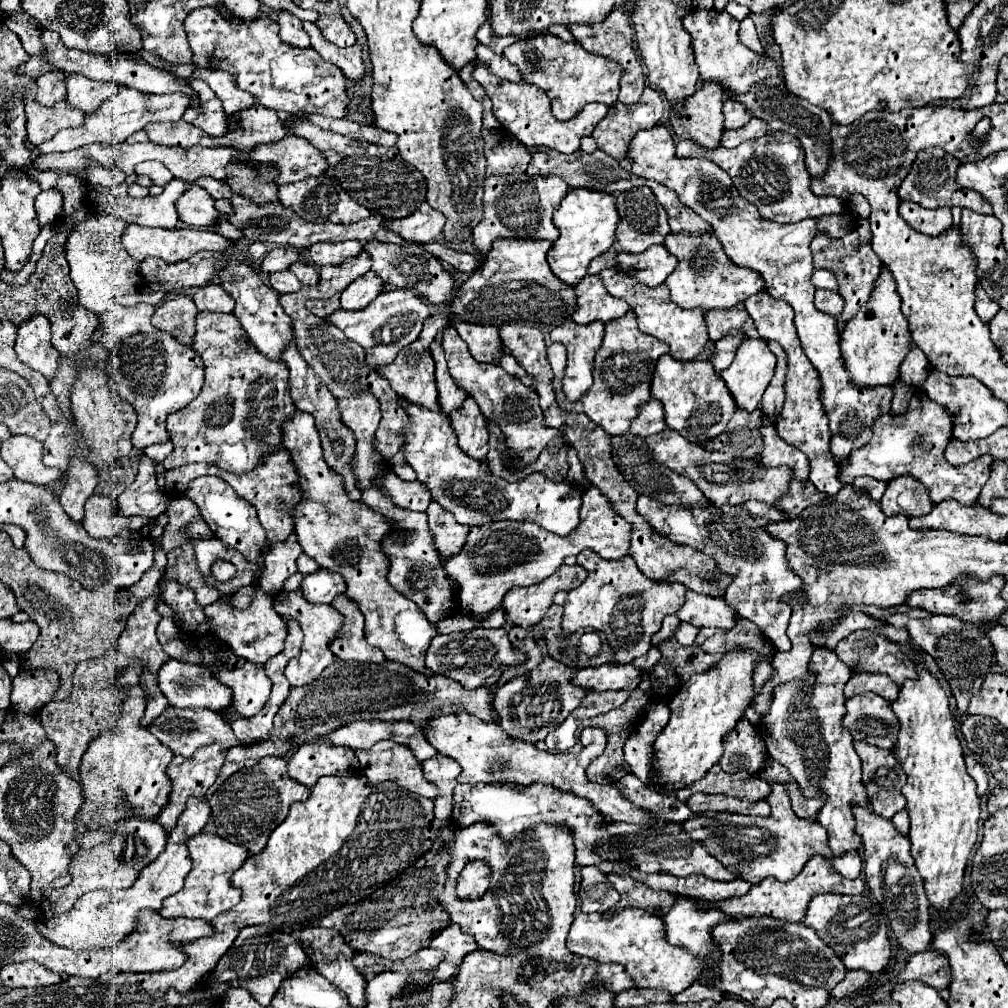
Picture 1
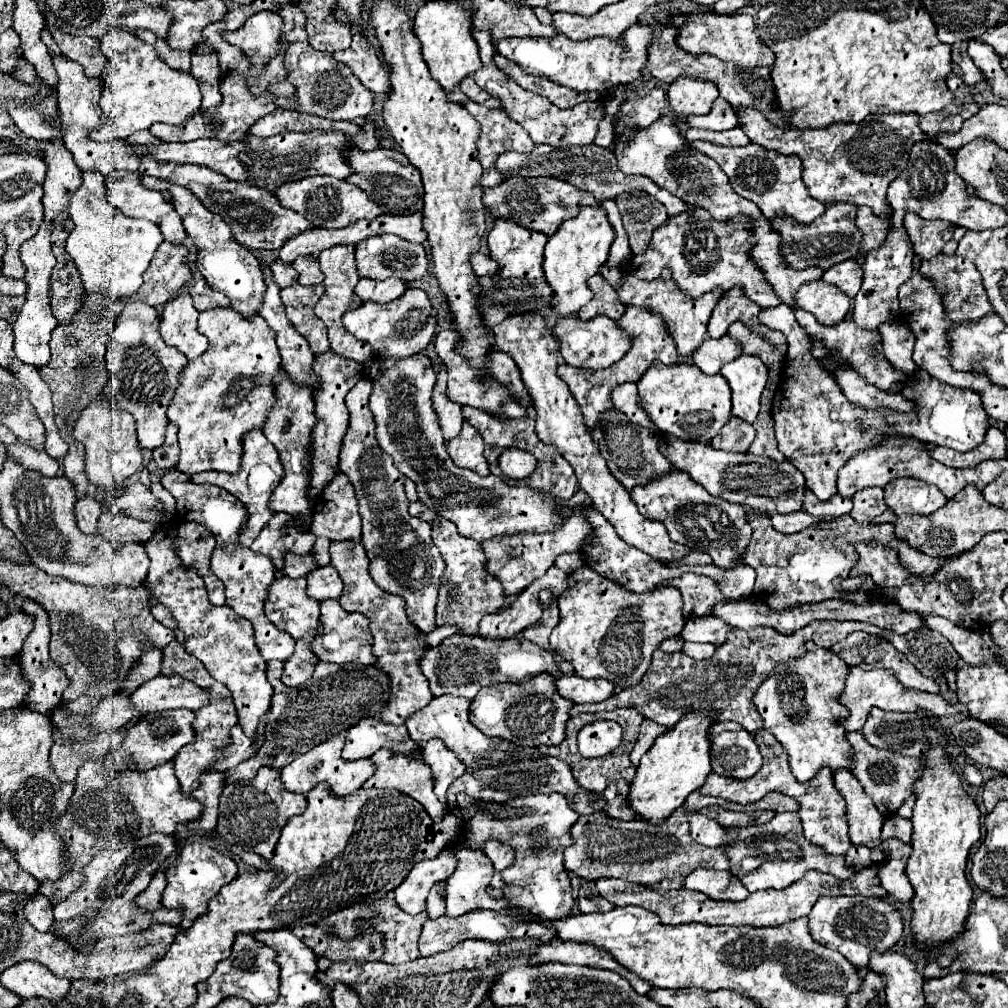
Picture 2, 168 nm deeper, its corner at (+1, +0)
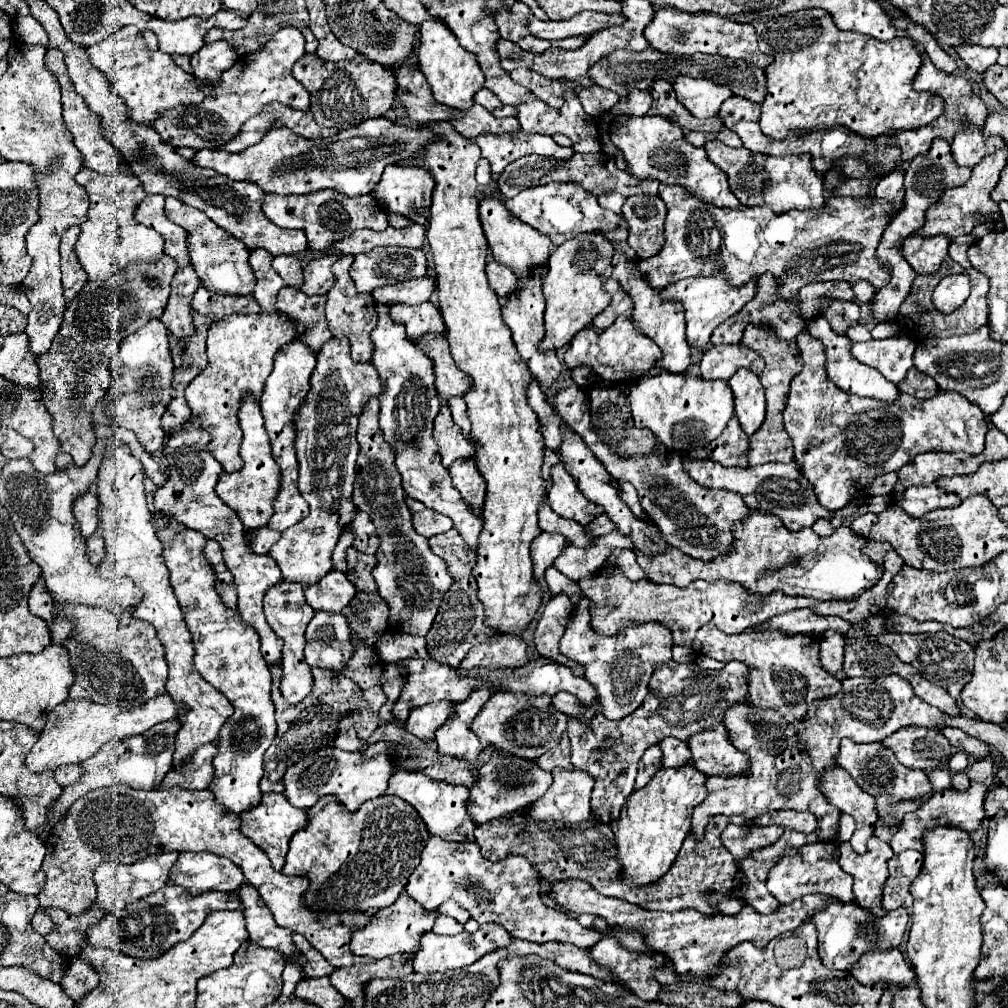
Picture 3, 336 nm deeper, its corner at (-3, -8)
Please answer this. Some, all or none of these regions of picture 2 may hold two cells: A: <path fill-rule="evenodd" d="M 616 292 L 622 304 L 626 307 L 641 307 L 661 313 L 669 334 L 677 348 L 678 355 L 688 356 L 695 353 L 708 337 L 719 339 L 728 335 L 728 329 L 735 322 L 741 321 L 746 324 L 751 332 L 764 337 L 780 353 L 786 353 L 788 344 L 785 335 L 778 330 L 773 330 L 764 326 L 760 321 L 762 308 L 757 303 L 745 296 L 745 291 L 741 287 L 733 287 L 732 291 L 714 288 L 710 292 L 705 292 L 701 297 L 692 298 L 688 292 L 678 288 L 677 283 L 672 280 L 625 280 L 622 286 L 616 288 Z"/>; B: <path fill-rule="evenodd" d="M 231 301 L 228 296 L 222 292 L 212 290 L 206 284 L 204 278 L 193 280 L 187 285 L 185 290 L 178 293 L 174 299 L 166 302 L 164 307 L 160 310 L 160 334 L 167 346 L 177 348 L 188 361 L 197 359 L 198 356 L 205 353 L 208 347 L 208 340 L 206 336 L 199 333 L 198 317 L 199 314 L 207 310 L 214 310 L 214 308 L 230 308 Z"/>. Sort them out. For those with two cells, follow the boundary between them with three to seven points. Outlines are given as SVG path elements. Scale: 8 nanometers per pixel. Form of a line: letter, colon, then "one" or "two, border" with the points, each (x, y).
A: two, border (726, 291), (710, 314), (707, 322), (708, 336)
B: two, border (185, 289), (192, 300), (192, 305), (200, 312)

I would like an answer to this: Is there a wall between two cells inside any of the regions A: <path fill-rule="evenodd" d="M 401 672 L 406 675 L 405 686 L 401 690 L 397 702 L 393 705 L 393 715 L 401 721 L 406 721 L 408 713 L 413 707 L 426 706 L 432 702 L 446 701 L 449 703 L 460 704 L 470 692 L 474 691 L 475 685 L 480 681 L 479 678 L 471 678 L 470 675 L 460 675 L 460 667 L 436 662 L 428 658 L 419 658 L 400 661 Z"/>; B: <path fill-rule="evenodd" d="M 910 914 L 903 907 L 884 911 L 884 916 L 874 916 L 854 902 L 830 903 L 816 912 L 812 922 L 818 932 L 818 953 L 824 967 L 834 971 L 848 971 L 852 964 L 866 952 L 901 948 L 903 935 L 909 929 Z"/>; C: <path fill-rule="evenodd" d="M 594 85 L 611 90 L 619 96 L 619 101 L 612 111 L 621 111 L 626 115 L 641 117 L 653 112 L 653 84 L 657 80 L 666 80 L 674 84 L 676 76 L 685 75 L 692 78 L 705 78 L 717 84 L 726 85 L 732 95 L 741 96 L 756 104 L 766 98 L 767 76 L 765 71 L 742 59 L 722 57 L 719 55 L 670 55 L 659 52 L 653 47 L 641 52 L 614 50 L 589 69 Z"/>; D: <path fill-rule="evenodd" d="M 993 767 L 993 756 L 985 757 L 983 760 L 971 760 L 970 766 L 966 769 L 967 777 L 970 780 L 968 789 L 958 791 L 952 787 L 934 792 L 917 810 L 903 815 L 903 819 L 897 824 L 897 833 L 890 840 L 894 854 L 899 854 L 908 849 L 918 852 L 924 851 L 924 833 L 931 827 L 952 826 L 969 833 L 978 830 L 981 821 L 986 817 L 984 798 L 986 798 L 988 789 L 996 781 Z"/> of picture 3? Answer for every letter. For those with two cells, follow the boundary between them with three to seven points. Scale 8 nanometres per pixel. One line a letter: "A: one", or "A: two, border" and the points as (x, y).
A: one
B: one
C: two, border (651, 93), (634, 88), (624, 100), (619, 101)
D: one

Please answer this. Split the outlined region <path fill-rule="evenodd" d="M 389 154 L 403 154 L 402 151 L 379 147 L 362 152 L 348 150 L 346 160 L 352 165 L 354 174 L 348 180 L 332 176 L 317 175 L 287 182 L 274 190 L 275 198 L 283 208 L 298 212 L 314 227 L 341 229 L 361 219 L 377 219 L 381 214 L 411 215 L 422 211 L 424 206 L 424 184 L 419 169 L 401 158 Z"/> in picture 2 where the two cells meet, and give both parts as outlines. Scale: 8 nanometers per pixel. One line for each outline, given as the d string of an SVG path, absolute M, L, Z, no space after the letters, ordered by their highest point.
M379 147L376 150L362 152L359 149L348 150L346 160L352 165L354 174L347 180L369 195L380 205L384 214L411 215L422 211L424 206L424 184L419 169L401 158L391 158L389 154L403 154L402 151Z
M317 175L297 182L287 182L274 190L274 195L283 208L298 212L317 228L341 229L356 220L377 219L377 216L384 214L380 205L374 203L361 188L347 180L339 180L332 176Z

